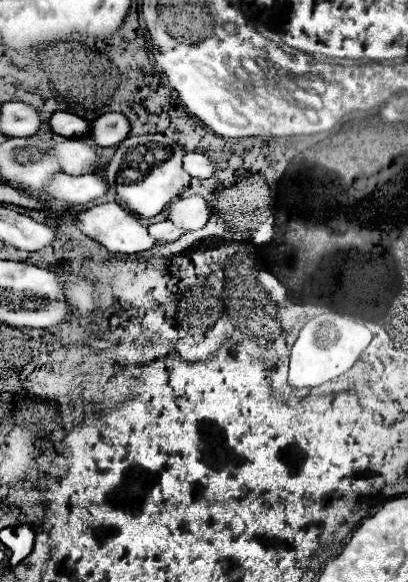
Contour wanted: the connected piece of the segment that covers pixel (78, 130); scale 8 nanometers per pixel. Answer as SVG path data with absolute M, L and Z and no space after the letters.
M54 113L48 119L50 129L62 137L86 137L90 133L90 123L72 113Z

